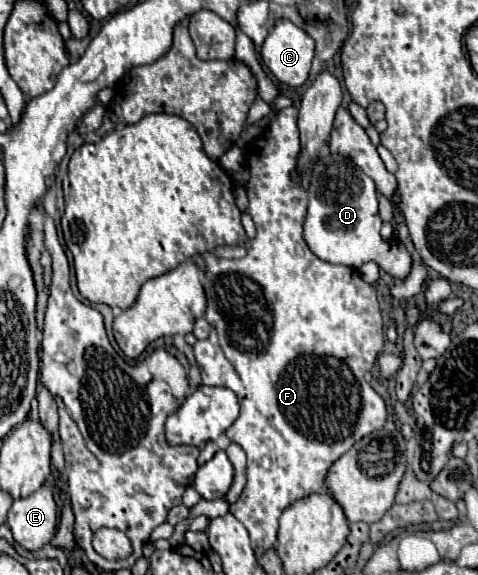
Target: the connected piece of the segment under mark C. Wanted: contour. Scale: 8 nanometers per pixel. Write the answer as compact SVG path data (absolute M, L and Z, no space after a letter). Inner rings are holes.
M279 18L275 20L273 30L269 32L269 36L265 38L263 46L261 46L261 58L265 62L265 66L273 72L273 76L287 84L287 86L303 86L309 78L309 70L311 70L311 60L315 56L315 42L313 38L299 26L295 26L291 20L287 18Z

